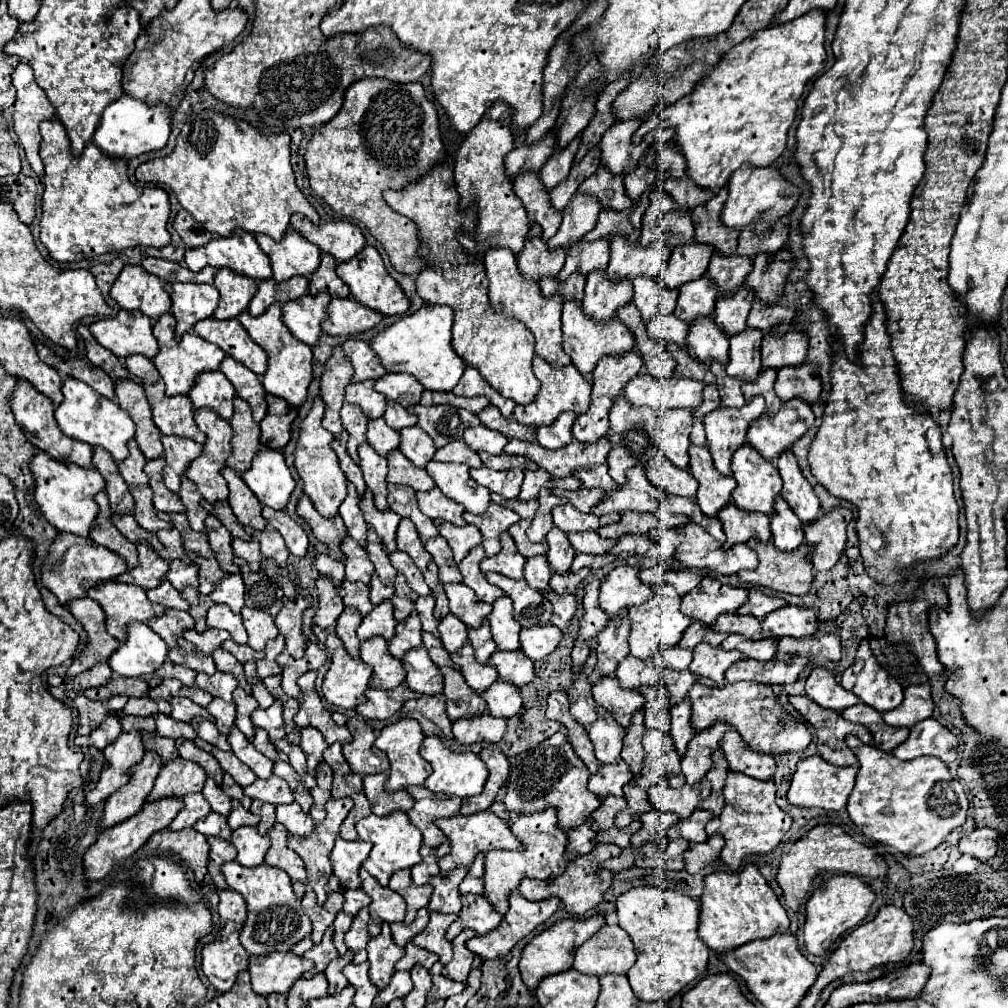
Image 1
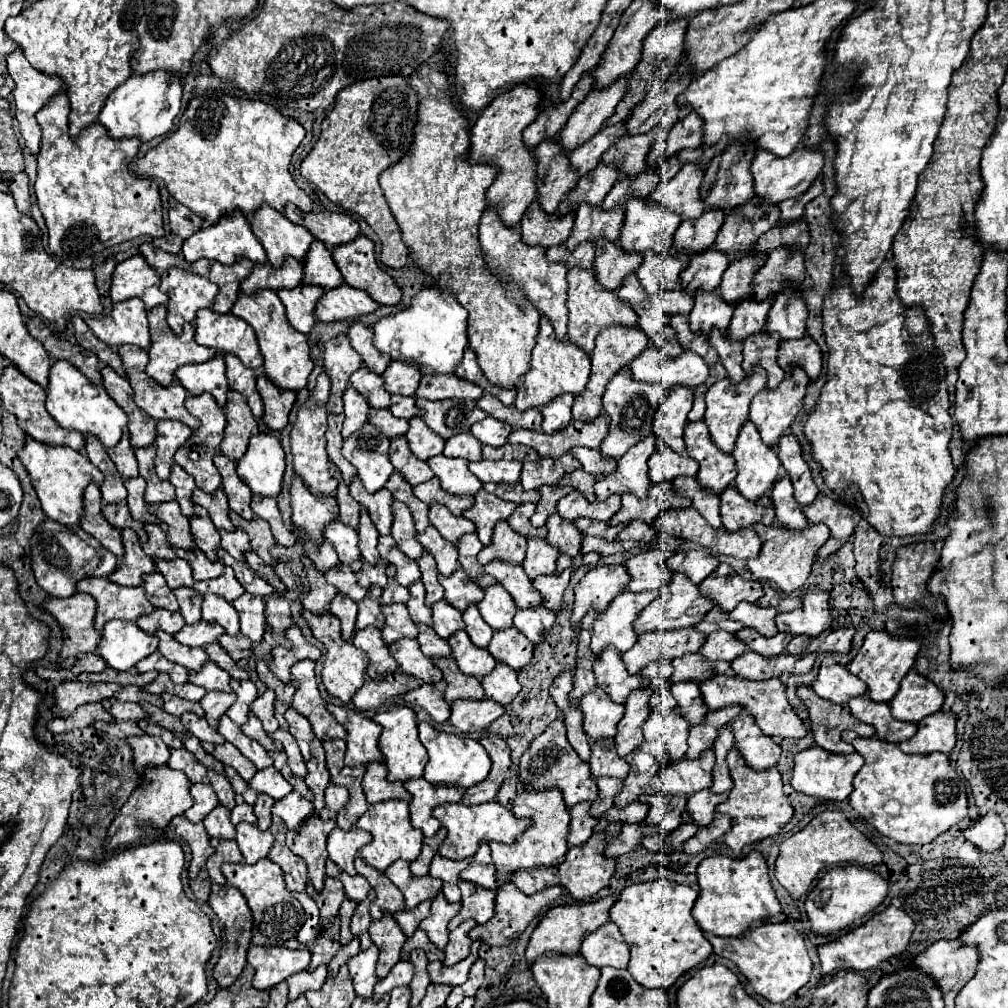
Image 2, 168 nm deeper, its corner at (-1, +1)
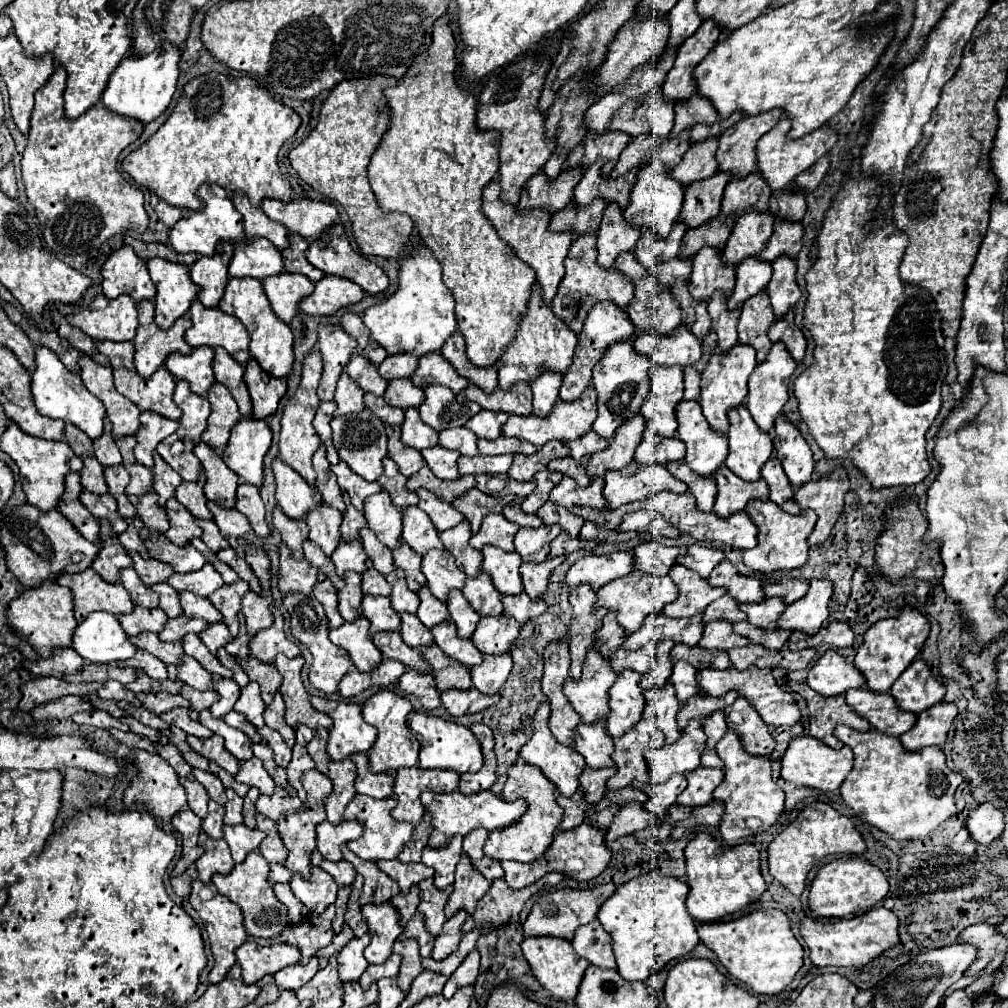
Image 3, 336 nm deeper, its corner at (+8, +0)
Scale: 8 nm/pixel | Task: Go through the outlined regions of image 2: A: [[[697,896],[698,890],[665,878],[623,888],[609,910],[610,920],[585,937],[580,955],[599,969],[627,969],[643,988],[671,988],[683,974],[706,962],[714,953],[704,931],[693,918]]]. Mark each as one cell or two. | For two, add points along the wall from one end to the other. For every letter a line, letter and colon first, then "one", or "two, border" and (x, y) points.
A: two, border (609, 920), (618, 928), (628, 946), (629, 958), (626, 968)

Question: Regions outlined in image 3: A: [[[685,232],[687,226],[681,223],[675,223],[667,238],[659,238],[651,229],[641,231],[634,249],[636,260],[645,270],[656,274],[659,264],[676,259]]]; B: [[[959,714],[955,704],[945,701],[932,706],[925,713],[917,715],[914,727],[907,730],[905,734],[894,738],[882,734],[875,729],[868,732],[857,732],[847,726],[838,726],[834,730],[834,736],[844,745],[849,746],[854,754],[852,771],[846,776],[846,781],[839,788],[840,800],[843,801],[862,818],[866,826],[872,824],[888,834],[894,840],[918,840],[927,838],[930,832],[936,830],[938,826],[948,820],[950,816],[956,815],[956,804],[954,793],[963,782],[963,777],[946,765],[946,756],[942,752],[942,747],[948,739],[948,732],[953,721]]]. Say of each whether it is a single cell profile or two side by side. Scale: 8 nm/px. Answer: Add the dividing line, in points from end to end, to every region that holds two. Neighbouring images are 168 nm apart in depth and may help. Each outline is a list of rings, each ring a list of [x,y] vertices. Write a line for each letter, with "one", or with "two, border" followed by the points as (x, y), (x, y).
A: one
B: two, border (898, 738), (900, 743), (909, 750), (917, 750), (927, 746), (937, 746), (941, 749)

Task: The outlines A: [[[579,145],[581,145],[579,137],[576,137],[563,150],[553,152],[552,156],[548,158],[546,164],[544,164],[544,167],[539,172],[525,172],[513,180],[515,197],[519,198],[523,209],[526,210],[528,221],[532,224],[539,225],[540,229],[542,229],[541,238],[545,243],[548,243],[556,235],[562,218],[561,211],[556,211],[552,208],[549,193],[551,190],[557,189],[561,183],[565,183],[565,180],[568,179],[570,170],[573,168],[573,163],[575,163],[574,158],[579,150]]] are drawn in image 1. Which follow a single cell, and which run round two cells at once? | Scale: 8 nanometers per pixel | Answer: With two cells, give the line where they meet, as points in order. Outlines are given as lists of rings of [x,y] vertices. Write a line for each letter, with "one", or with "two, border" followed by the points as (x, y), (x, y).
A: two, border (538, 172), (538, 180), (541, 183), (542, 189), (548, 193)

